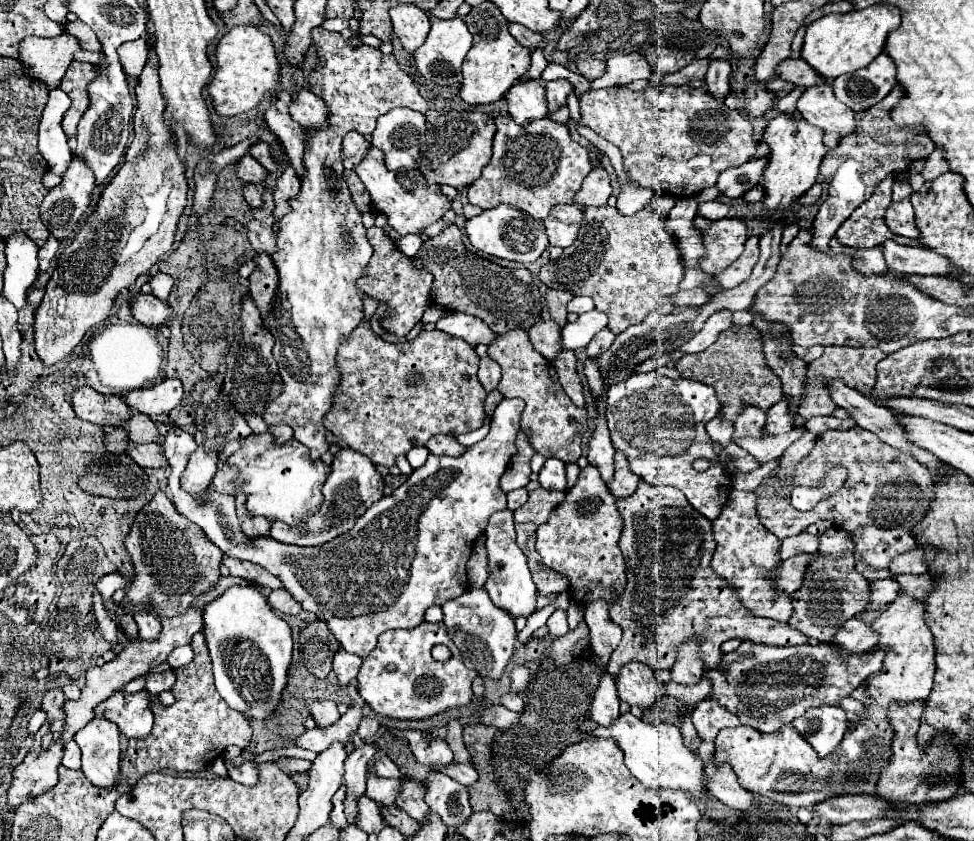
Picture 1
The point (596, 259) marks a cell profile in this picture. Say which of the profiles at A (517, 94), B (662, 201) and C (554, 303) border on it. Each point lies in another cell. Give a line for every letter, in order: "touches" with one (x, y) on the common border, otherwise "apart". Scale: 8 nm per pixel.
A: apart
B: touches (656, 211)
C: touches (563, 289)

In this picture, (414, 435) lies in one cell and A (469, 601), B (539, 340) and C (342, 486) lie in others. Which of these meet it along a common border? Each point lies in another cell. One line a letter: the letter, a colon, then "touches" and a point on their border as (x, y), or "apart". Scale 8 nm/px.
A: apart
B: apart
C: touches (360, 453)

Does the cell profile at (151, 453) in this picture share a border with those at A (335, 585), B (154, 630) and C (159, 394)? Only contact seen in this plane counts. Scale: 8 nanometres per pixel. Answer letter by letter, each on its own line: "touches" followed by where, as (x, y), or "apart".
A: touches (165, 455)
B: apart
C: apart

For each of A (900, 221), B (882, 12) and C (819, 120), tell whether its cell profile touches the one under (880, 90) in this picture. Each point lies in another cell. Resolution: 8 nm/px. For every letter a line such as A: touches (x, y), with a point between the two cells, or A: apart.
A: apart
B: touches (860, 68)
C: touches (840, 100)

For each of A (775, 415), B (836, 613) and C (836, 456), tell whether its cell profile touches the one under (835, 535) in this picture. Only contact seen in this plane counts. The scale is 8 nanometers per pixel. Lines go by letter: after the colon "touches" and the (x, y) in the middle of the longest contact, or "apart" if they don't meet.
A: apart
B: touches (835, 555)
C: touches (851, 536)

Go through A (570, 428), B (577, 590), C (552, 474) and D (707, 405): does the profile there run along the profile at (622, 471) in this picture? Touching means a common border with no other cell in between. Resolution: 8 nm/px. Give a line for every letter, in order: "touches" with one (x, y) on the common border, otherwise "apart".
A: apart
B: touches (610, 492)
C: apart
D: touches (628, 464)

